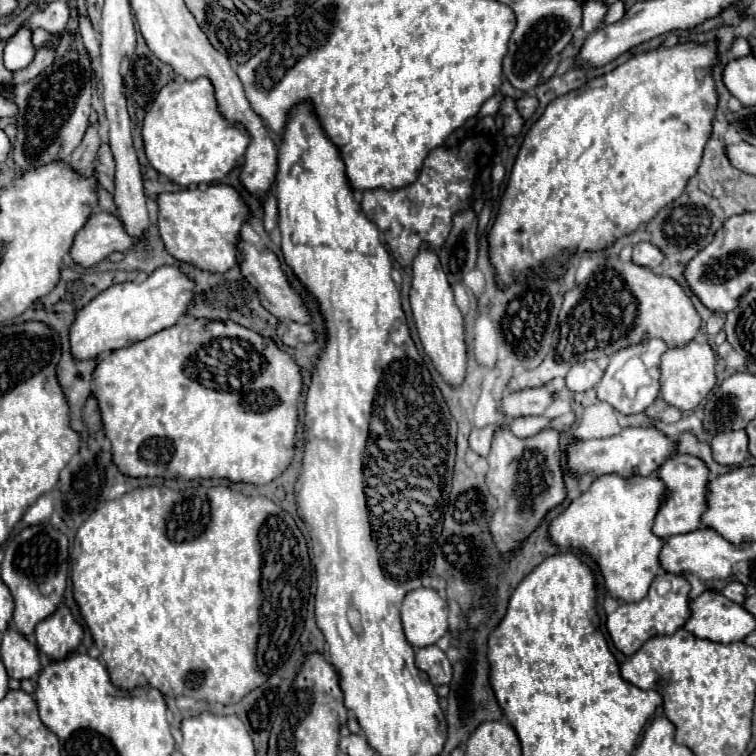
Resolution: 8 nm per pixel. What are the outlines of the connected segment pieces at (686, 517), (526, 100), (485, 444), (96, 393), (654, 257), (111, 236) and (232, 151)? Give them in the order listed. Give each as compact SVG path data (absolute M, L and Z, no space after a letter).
M675 455L669 457L655 475L665 483L665 499L661 501L661 507L655 515L653 533L661 539L667 539L669 535L689 533L701 527L701 513L705 511L705 485L709 481L709 471L705 463L691 455Z
M525 95L525 97L517 99L517 111L521 113L523 119L529 119L529 117L535 113L537 103L539 103L539 101L537 101L535 95Z
M489 425L483 429L475 429L469 437L469 447L477 453L477 455L487 455L489 447L493 443L493 431L497 431L497 425Z
M185 316L180 322L167 327L131 347L113 351L99 359L97 371L93 371L93 397L97 399L105 437L111 441L113 463L117 469L129 477L165 477L175 479L177 475L183 479L229 479L229 481L243 481L265 485L279 477L293 459L293 445L295 445L295 425L297 425L297 399L301 395L301 373L295 361L281 351L271 339L257 335L251 329L245 329L233 321L217 321L193 319Z
M643 241L643 243L637 243L637 245L633 247L633 257L631 257L631 261L637 263L637 265L641 265L641 267L653 269L653 267L657 267L657 265L663 263L663 253L661 253L655 245Z
M93 213L85 227L77 233L73 247L69 251L73 263L89 269L113 251L127 251L133 245L133 239L125 233L119 217L109 213Z
M205 77L167 83L147 111L141 135L149 165L181 187L223 179L249 145L249 133L233 127L233 123L225 121L217 111L213 85Z

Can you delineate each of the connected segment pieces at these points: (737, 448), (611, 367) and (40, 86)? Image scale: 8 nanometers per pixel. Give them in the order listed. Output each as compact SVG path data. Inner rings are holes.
M743 429L741 431L717 433L711 441L711 449L713 449L713 459L719 465L737 467L749 455L749 451L747 451L747 433Z
M649 339L641 345L627 347L611 357L603 379L597 385L597 397L613 405L623 415L643 413L659 395L659 359L669 347L661 339Z
M67 51L63 61L53 63L35 79L13 89L13 99L19 107L19 113L15 115L17 137L11 151L17 175L25 175L25 171L35 171L47 163L67 161L73 149L81 143L89 127L91 77L93 69L89 55L85 51Z

